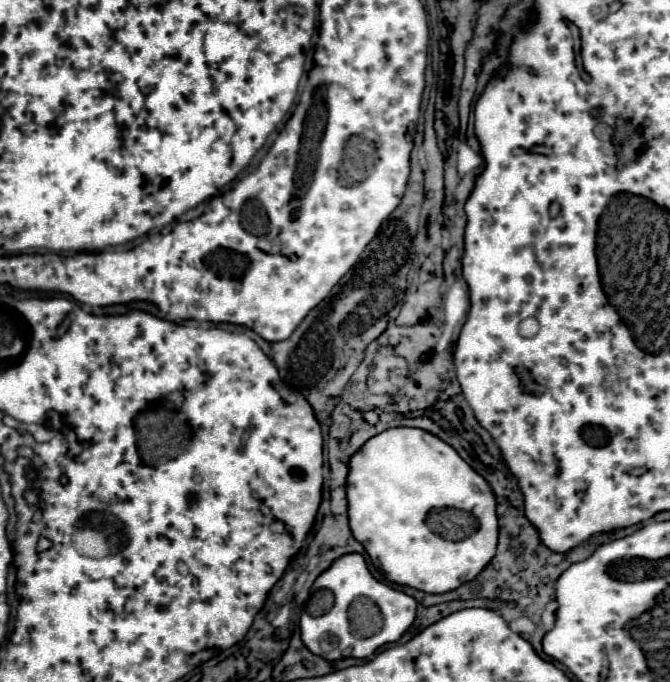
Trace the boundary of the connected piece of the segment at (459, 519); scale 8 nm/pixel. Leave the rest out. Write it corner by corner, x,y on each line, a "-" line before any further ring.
392,427
386,429
374,437
370,437
350,459
348,463
348,479
346,479
346,499
348,499
348,521
354,539
366,549
370,555
370,561
376,569
380,569
388,581
398,585
410,585
414,589
426,591
426,593
446,593
456,587
460,587
466,581
472,581
484,565
494,557
496,553
496,537
498,537
498,525
496,525
496,501
492,501
492,489
488,489
488,483
442,439
436,435
416,429
416,427

